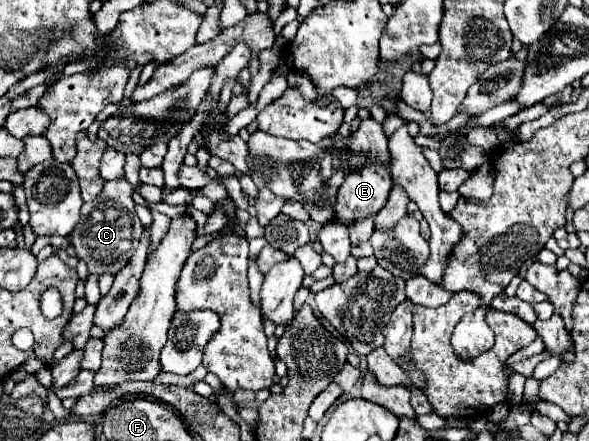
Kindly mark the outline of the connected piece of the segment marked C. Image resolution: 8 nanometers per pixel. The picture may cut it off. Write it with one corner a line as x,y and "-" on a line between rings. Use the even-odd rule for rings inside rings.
119,179
119,181
105,183
103,195
101,195
101,197
105,197
103,201
107,201
105,205
83,203
83,211
81,211
83,219
69,235
69,241
77,251
77,259
87,263
91,275
97,275
97,277
101,277
105,273
115,275
131,261
131,255
135,253
139,239
141,239
141,231
143,231
143,225
133,211
135,203
133,203
131,195
133,195
133,189
127,183
127,179
-
109,207
115,211
109,211
-
95,209
101,209
101,211
95,211

